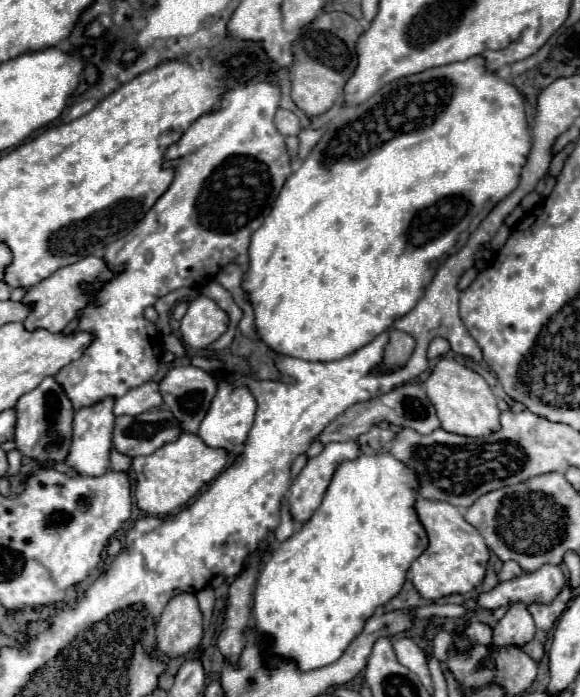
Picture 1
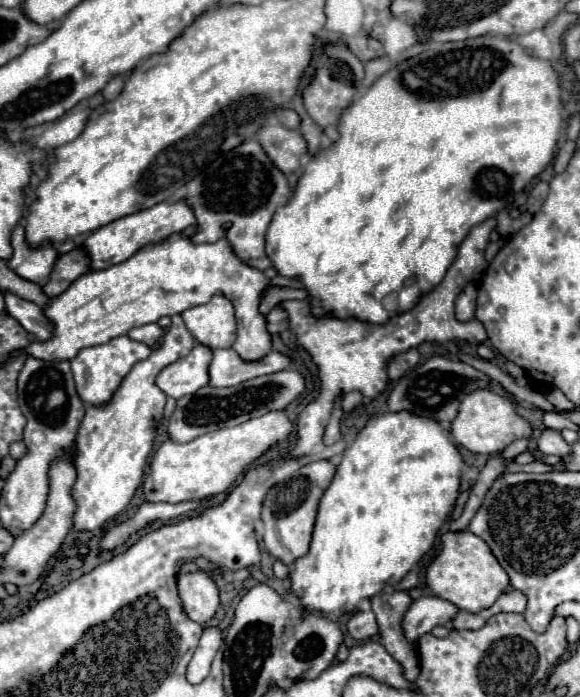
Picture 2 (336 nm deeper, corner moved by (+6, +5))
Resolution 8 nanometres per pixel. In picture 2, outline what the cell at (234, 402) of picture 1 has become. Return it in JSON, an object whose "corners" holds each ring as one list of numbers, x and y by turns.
{"corners":[[180,233,170,235,162,243,148,245,142,251,138,251,134,257,130,257,124,263,112,265,102,271,90,271,76,279,62,295,54,297,48,301,48,305,42,309,46,319,54,325,52,337,46,341,30,341,26,347,16,349,10,353,10,359,18,355,28,355,34,359,42,361,70,361,74,359,82,349,92,347,92,345,102,345,108,343,114,337,126,335,132,327,140,327,146,323,154,323,160,317,176,315,186,311,188,307,208,303,210,297,214,295,224,295,226,299,232,301,234,311,236,311,236,321,238,321,238,335,232,345,232,349,246,361,258,361,270,353,270,333,266,331,266,321,258,313,258,303,260,303,260,293,268,285,268,279,264,277,262,271,248,267,246,263,240,263,236,255,232,255,232,249,228,247,226,239,220,239,216,243,202,243,194,245,188,237,182,237]]}

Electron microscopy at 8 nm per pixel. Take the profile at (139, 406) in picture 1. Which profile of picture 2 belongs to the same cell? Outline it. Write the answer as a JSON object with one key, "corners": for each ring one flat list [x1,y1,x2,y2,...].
{"corners":[[196,345,186,357,160,371,156,377,158,389,174,399,198,391,208,383,208,359,212,359,212,351,206,345]]}

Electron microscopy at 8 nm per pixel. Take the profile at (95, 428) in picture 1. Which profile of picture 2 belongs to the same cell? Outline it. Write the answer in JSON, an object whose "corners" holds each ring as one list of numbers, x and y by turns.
{"corners":[[126,335,114,337,104,345,96,345,96,347,86,347,82,349,72,361,72,373,74,373,74,381,76,381,76,391,78,397,86,403,86,405,106,405,112,401,114,393,118,391,118,387,122,385,124,377,130,373,130,369,134,367,134,363,146,359,152,353,152,349,144,343,132,341]]}

